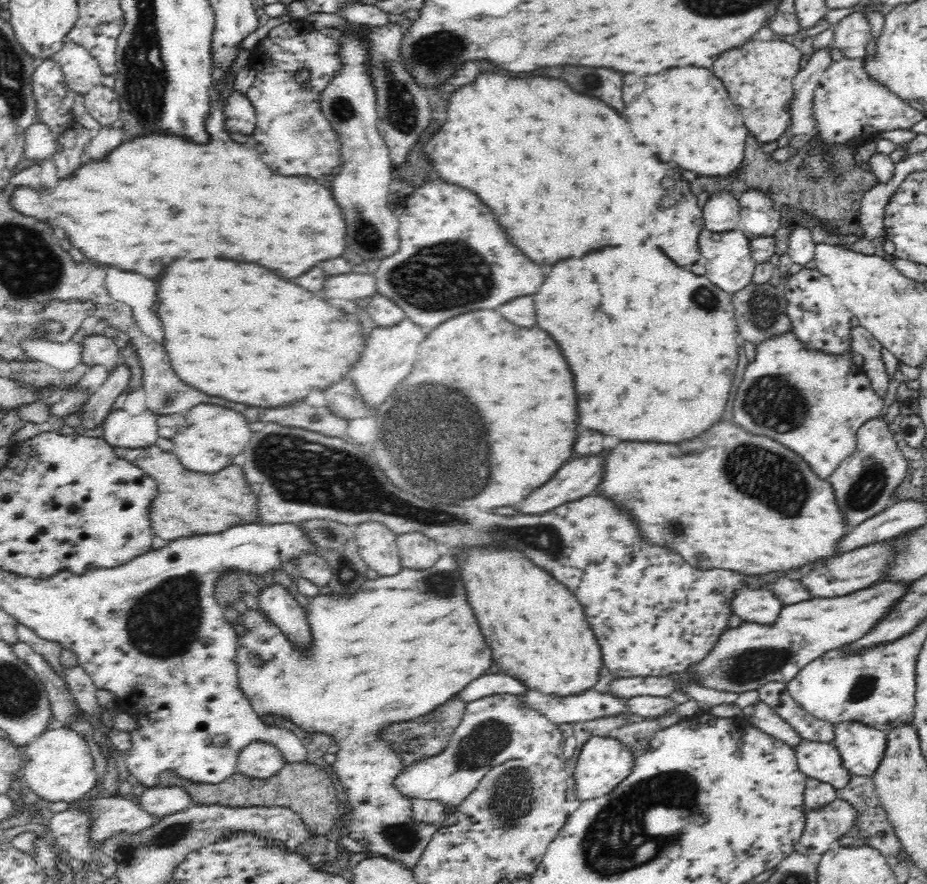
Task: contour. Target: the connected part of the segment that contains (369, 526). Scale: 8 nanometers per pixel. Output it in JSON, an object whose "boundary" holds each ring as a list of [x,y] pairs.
{"boundary":[[[380,519],[362,521],[354,526],[356,542],[368,568],[388,576],[400,572],[401,563],[397,534]]]}

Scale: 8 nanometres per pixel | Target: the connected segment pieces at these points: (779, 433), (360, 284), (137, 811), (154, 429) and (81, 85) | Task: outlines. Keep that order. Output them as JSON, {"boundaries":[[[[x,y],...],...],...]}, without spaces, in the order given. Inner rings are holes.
{"boundaries":[[[[794,329],[755,344],[754,360],[746,364],[742,382],[734,396],[732,410],[734,423],[746,428],[747,432],[760,434],[784,443],[796,451],[820,473],[830,479],[842,461],[854,454],[857,446],[858,429],[884,410],[884,395],[876,391],[874,379],[864,366],[852,362],[852,349],[833,353],[803,343]]],[[[348,271],[347,273],[330,276],[330,280],[324,282],[326,296],[330,292],[334,296],[354,296],[354,298],[371,297],[376,294],[377,286],[372,274]]],[[[118,794],[106,799],[99,797],[95,812],[97,812],[97,821],[94,822],[92,838],[97,845],[112,831],[118,829],[137,831],[159,821],[159,817],[145,810],[141,802],[136,802],[132,798],[124,798]]],[[[124,410],[110,413],[104,420],[104,436],[114,448],[148,447],[155,445],[160,437],[158,415],[151,410],[130,414]]],[[[69,41],[63,43],[53,56],[62,64],[65,81],[74,92],[85,95],[92,88],[102,85],[104,78],[102,65],[89,48]]]]}

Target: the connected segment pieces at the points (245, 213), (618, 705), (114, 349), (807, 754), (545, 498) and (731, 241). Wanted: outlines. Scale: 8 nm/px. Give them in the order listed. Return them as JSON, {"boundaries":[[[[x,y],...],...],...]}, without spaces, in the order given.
{"boundaries":[[[[223,107],[212,109],[211,115],[204,121],[204,128],[208,134],[206,142],[198,142],[194,138],[170,132],[170,130],[152,130],[152,132],[144,132],[134,136],[132,140],[124,140],[120,142],[116,148],[112,148],[110,152],[106,152],[100,160],[98,158],[90,158],[86,162],[82,162],[74,174],[60,178],[56,182],[56,186],[42,186],[42,188],[34,188],[30,185],[18,185],[7,196],[7,206],[12,208],[12,212],[18,212],[20,216],[26,218],[34,218],[36,222],[46,224],[52,230],[62,230],[64,238],[72,244],[72,248],[76,248],[78,252],[82,252],[88,260],[106,264],[106,266],[116,266],[120,270],[134,270],[146,278],[152,280],[160,280],[162,272],[168,268],[168,264],[172,264],[174,260],[180,258],[188,258],[188,256],[202,256],[202,258],[232,258],[232,260],[248,260],[248,262],[258,262],[270,270],[274,270],[276,274],[290,278],[290,276],[300,276],[302,272],[306,272],[310,266],[314,266],[320,260],[332,258],[332,256],[340,256],[344,248],[347,246],[346,235],[347,228],[335,200],[330,196],[328,187],[320,184],[316,177],[312,176],[284,176],[284,174],[276,174],[270,166],[266,166],[260,158],[260,154],[252,148],[254,144],[238,144],[230,138],[230,133],[225,127],[225,116]]],[[[592,688],[565,695],[534,689],[522,695],[536,707],[545,708],[546,715],[558,724],[598,719],[622,714],[627,710],[623,699],[607,693],[599,693]]],[[[111,329],[106,332],[94,332],[82,338],[82,360],[85,364],[105,365],[115,368],[119,358],[120,348],[112,340]]],[[[801,738],[793,746],[799,771],[810,778],[842,788],[850,780],[850,772],[842,766],[840,751],[830,741]]],[[[606,448],[598,454],[588,454],[588,456],[578,456],[574,460],[570,460],[560,472],[558,476],[554,476],[554,480],[550,480],[544,488],[540,488],[538,492],[534,492],[530,496],[530,500],[526,500],[524,504],[518,504],[520,512],[524,513],[539,513],[551,508],[557,507],[558,504],[564,504],[568,500],[574,500],[578,496],[588,496],[596,490],[600,490],[600,484],[604,482],[604,476],[606,476],[606,464],[608,464],[608,458],[612,454],[612,448]]],[[[740,227],[722,232],[704,228],[699,232],[699,262],[706,268],[705,275],[728,292],[744,288],[752,280],[757,262],[752,256],[749,239]]]]}

